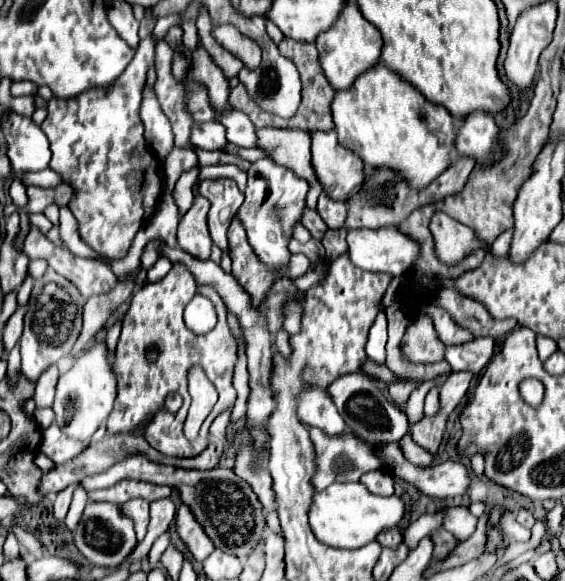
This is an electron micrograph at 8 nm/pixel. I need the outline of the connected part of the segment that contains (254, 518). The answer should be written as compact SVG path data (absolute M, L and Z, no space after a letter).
M130 455L122 463L116 463L114 467L110 467L106 473L86 477L80 485L86 491L92 491L92 489L112 487L122 479L140 479L140 481L176 487L180 491L182 503L186 503L190 507L196 521L204 527L206 535L224 553L234 553L236 557L246 559L246 555L252 551L252 545L256 545L256 541L262 541L262 533L264 533L262 505L260 505L256 493L252 493L252 487L248 485L248 481L240 479L228 467L194 471L194 469L158 465L158 463L148 461L144 455Z

